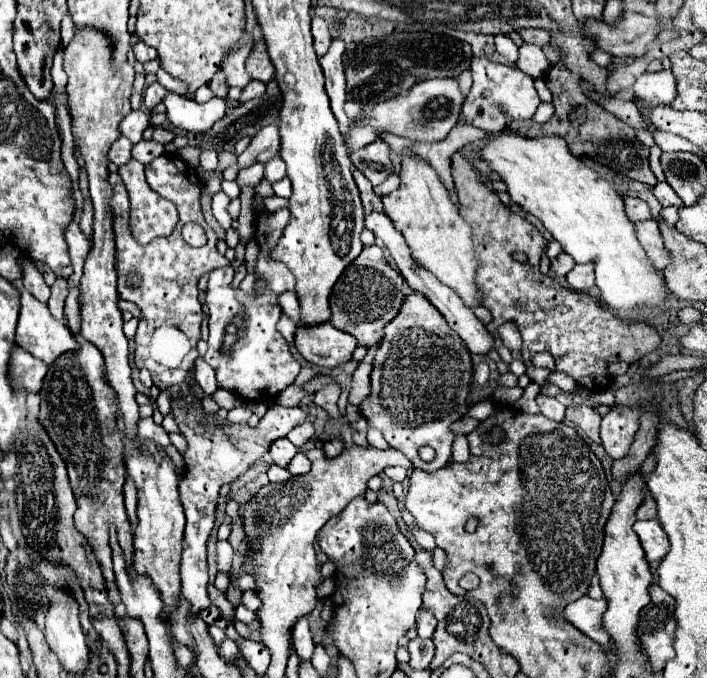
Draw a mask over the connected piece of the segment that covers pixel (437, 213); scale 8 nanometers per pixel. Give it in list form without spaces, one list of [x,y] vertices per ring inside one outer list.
[[[402,155],[400,189],[384,197],[384,211],[404,235],[412,255],[434,273],[444,285],[452,287],[466,305],[480,305],[482,291],[474,285],[478,259],[472,249],[472,229],[460,217],[458,209],[448,197],[438,173],[422,159]]]

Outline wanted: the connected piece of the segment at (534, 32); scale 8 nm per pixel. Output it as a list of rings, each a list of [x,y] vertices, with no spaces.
[[[520,29],[520,35],[526,43],[534,43],[538,47],[544,47],[550,41],[550,33],[546,29]]]

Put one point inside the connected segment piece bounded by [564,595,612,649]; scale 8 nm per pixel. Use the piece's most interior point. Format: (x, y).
(585, 614)

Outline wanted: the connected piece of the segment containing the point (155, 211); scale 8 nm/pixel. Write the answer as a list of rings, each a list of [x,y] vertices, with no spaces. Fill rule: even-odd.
[[[130,159],[128,165],[120,165],[118,167],[118,173],[130,193],[130,203],[132,203],[132,211],[130,211],[130,227],[132,227],[132,235],[136,237],[136,241],[140,241],[142,245],[150,243],[152,239],[160,237],[160,235],[170,235],[178,223],[178,211],[176,211],[176,205],[162,199],[160,195],[156,195],[148,183],[146,183],[146,177],[144,177],[144,165],[136,159]]]

